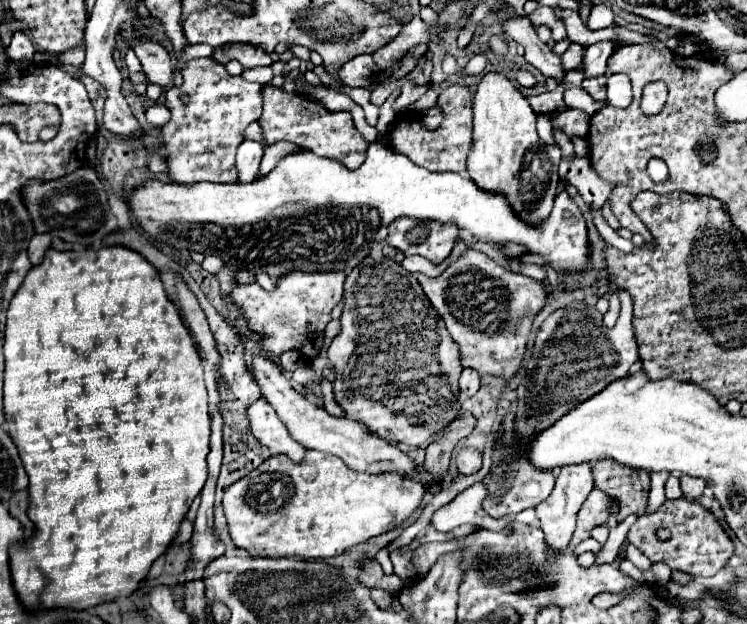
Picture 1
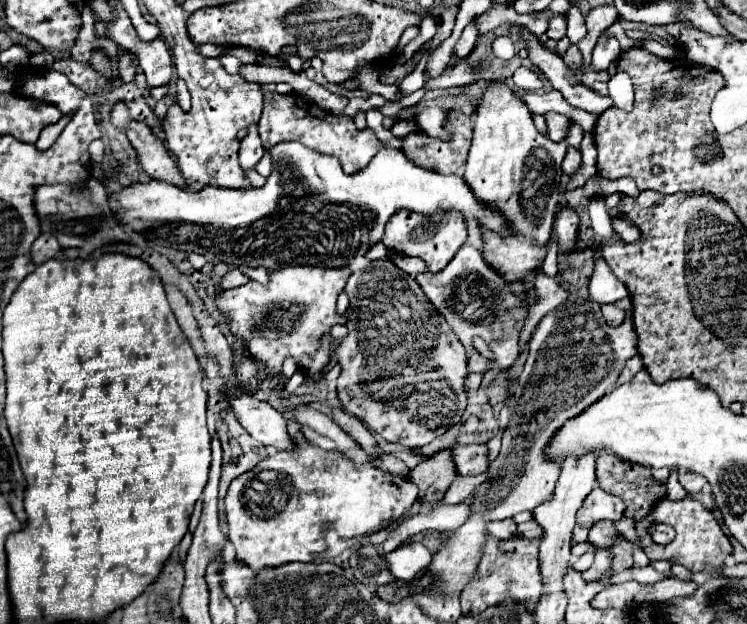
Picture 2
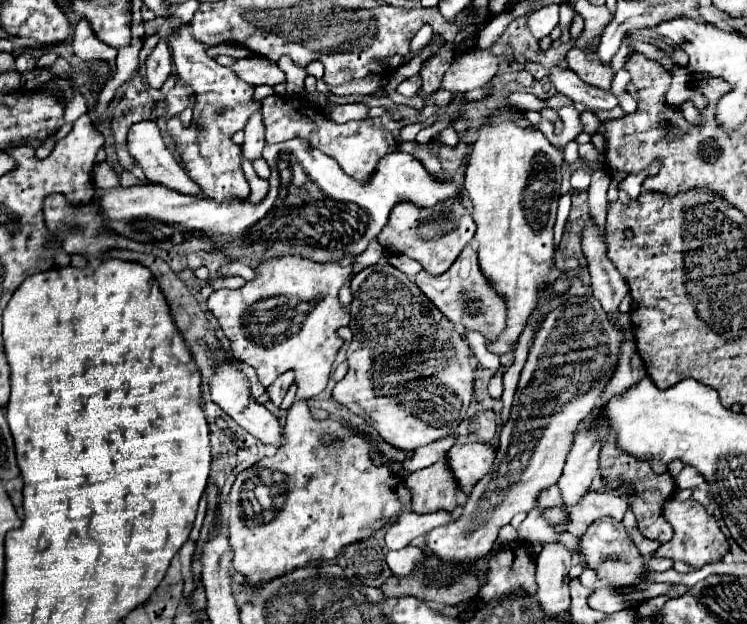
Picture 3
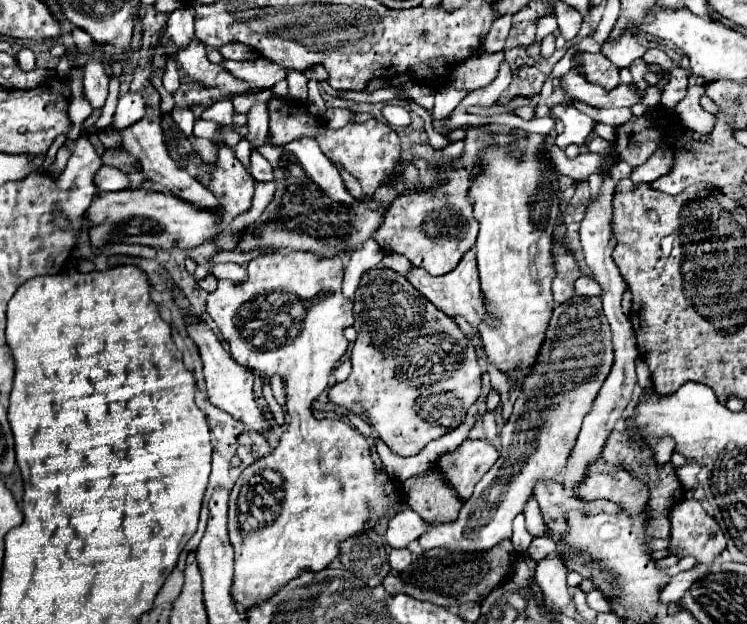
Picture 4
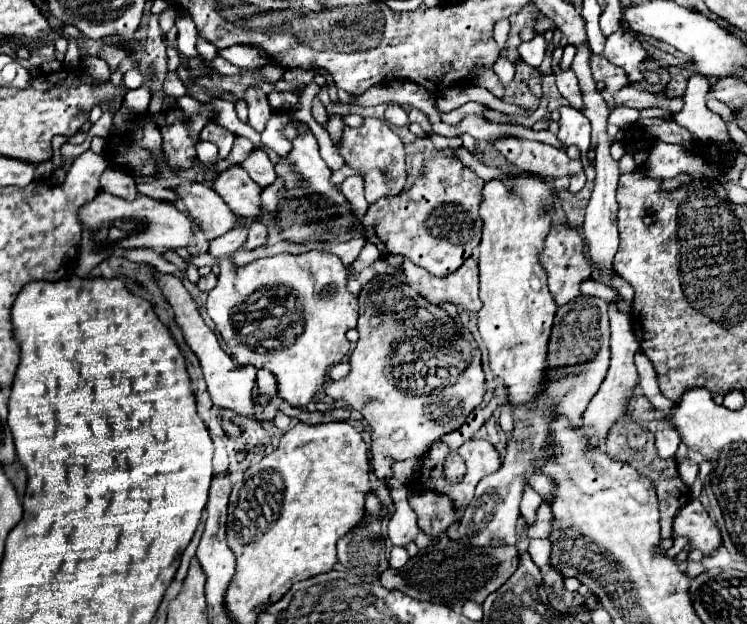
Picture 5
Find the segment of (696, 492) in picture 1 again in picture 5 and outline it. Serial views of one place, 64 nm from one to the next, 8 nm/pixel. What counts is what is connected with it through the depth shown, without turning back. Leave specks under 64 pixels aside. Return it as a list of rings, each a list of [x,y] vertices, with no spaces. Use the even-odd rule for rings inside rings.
[[[686,458],[686,460],[682,460],[678,464],[678,474],[680,474],[680,478],[682,478],[682,482],[686,486],[692,486],[694,480],[696,480],[696,476],[698,476],[698,464],[694,460]]]

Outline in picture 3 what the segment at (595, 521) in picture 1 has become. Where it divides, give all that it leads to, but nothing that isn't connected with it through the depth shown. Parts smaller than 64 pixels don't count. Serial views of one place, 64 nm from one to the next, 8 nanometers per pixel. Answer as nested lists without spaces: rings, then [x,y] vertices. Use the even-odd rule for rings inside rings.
[[[592,490],[588,492],[580,504],[576,504],[570,510],[570,524],[568,524],[568,532],[582,538],[586,528],[596,520],[596,518],[604,518],[610,516],[618,522],[622,522],[624,514],[628,510],[628,502],[622,496],[616,496],[612,492],[600,492],[600,490]]]

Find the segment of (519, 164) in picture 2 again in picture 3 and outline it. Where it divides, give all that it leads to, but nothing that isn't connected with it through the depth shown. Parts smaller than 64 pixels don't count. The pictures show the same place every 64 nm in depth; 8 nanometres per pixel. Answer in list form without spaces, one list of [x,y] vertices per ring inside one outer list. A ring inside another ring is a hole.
[[[498,106],[484,120],[464,178],[464,190],[474,206],[472,218],[478,226],[480,268],[508,302],[508,326],[500,340],[488,342],[488,350],[494,354],[504,354],[510,346],[516,346],[530,312],[536,308],[538,290],[560,276],[552,268],[552,228],[560,198],[564,150],[550,144],[540,130],[518,126],[518,120],[526,120],[522,110],[510,106]]]

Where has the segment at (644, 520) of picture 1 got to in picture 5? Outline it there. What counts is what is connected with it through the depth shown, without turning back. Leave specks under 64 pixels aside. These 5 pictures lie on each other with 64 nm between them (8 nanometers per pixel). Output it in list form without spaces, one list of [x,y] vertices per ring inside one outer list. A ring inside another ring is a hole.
[[[690,500],[678,510],[672,526],[672,538],[676,540],[680,536],[688,538],[690,550],[700,550],[704,556],[712,554],[722,544],[722,534],[702,508],[700,500]]]

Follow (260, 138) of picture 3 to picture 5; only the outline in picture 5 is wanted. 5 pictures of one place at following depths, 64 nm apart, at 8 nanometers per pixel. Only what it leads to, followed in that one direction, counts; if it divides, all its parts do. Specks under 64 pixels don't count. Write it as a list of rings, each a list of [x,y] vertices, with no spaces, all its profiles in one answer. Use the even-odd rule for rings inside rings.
[[[250,88],[244,96],[244,100],[248,102],[248,124],[258,132],[262,134],[264,128],[266,128],[266,122],[270,120],[272,116],[272,108],[266,100],[266,94],[260,92],[260,90],[254,90]]]

